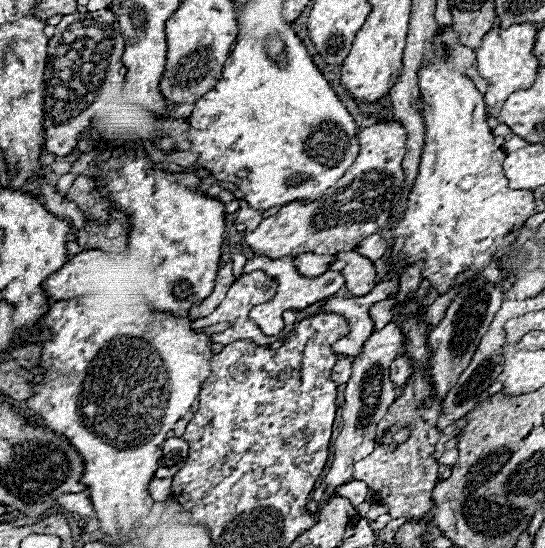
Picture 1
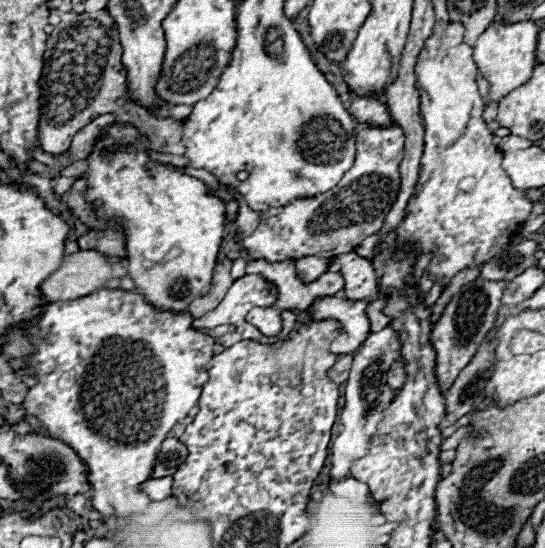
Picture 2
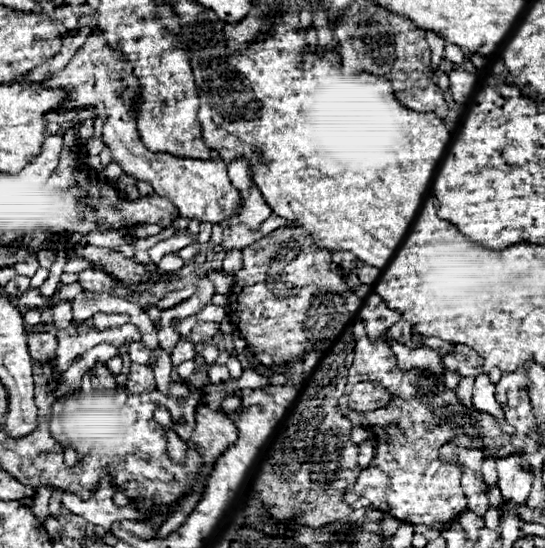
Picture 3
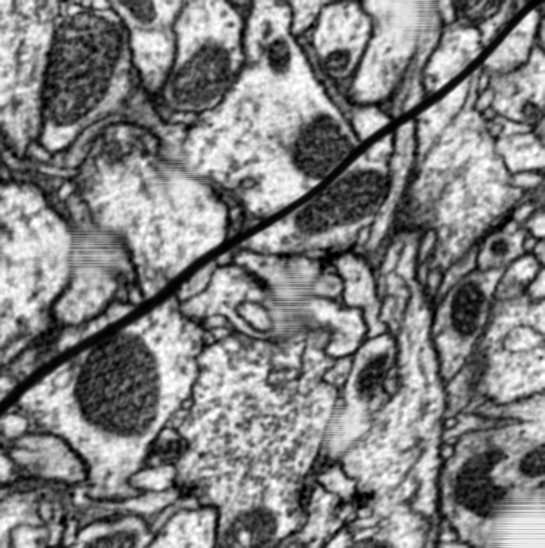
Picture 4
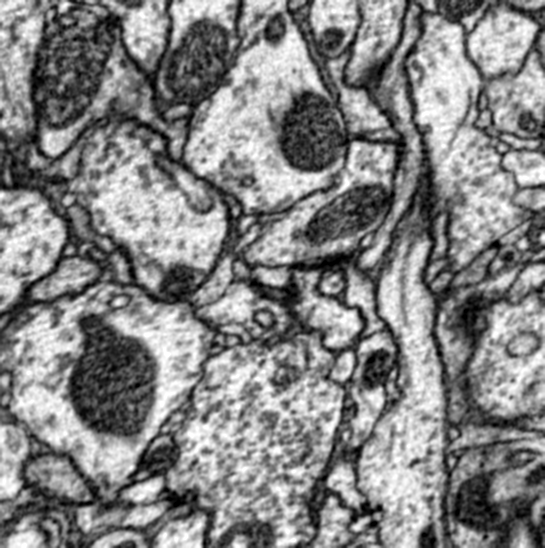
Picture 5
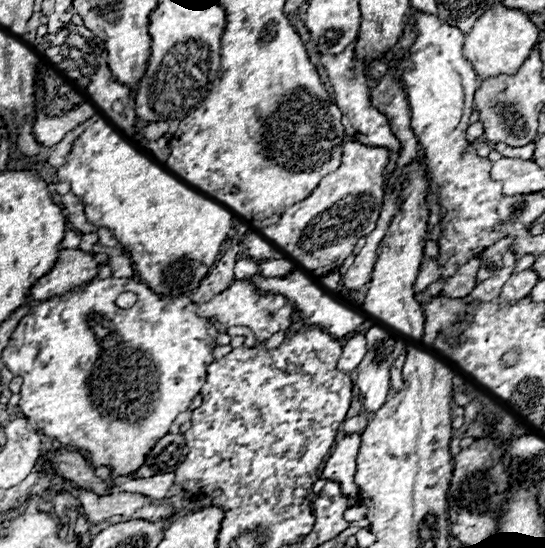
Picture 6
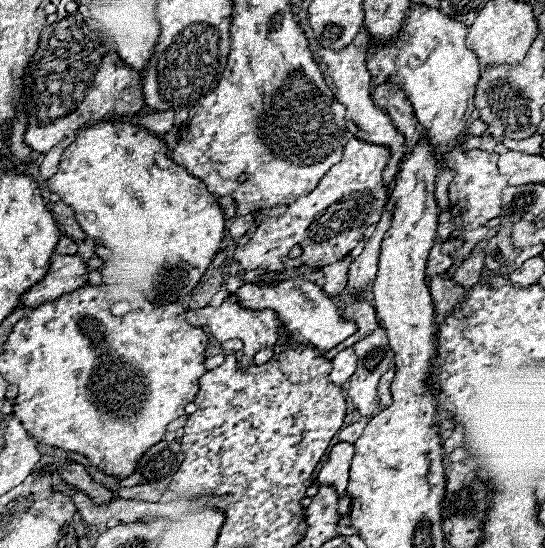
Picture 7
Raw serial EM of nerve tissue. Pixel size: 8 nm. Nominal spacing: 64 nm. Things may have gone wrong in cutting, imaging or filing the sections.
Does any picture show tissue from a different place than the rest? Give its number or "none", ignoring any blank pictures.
3

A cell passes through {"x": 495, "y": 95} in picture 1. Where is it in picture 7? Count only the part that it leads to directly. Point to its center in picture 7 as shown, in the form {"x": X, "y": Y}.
{"x": 503, "y": 31}

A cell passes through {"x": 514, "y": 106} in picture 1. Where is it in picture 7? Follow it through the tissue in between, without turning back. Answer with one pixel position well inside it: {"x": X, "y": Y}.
{"x": 510, "y": 97}

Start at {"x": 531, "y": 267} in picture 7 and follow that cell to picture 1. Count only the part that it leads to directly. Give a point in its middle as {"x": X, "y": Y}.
{"x": 529, "y": 285}

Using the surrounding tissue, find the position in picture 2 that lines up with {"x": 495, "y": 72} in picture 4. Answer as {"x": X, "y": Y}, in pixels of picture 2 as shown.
{"x": 496, "y": 86}

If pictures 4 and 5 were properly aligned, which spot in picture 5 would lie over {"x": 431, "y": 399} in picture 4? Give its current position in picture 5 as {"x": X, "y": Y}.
{"x": 435, "y": 405}

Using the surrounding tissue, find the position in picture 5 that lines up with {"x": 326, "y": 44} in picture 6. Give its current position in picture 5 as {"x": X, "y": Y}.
{"x": 327, "y": 43}

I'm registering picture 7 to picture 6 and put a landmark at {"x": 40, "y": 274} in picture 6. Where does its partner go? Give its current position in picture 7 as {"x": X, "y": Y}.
{"x": 36, "y": 279}

